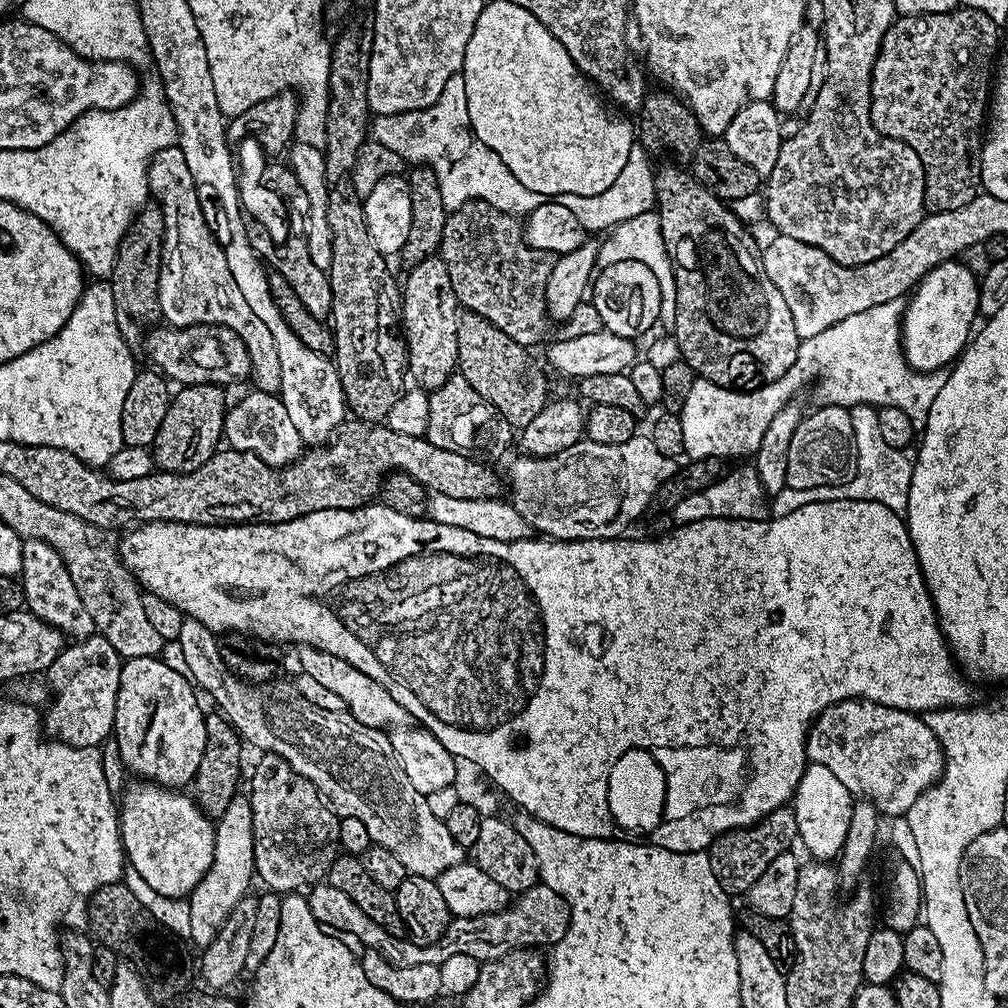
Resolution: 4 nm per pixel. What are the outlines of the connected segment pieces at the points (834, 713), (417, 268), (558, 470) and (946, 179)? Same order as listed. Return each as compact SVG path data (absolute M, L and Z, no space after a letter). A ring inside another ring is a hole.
M843 700L822 710L808 729L806 754L811 763L826 766L848 792L869 800L885 817L903 817L944 772L944 751L934 730L915 712L903 712L873 700Z
M439 255L413 264L407 270L408 277L402 280L402 339L408 353L406 368L421 389L435 390L458 368L458 305L454 286L450 286L450 270L446 270L446 262Z
M583 440L570 448L564 448L554 456L525 456L516 454L509 460L504 474L508 489L508 501L534 532L543 528L543 537L562 541L600 540L602 525L617 517L620 508L622 478L617 473L618 458L604 454L600 444Z
M957 6L942 14L901 15L893 20L882 38L872 71L870 118L877 132L909 144L914 154L918 154L924 167L924 203L932 212L958 210L981 191L982 129L986 124L986 105L990 100L990 81L994 76L1000 32L998 25L986 14Z

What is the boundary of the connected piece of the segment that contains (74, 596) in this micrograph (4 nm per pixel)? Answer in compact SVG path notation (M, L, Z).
M24 540L24 558L18 579L24 590L27 611L42 618L42 622L60 629L65 637L76 640L85 640L96 632L90 610L86 610L78 594L78 586L74 586L74 578L70 578L70 570L66 570L66 562L54 546L44 540Z

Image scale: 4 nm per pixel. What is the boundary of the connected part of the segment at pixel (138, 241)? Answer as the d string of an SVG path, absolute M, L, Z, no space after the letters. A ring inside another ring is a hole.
M148 202L136 213L132 225L121 240L110 277L118 330L129 345L141 343L142 337L161 319L160 315L160 271L164 257L164 215L160 205Z

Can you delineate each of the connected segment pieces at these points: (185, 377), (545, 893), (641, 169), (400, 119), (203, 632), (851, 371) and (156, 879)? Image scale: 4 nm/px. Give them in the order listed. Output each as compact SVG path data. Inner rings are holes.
M195 324L189 328L174 328L171 326L156 326L147 333L148 356L155 367L169 381L177 385L219 384L229 386L239 380L248 380L252 375L250 354L246 350L246 342L221 324Z
M326 882L315 885L307 893L307 898L310 914L314 914L314 918L325 929L343 934L345 937L353 936L348 938L357 945L365 944L363 946L365 949L382 954L391 964L396 964L399 968L419 964L440 965L454 954L470 954L470 958L483 962L502 958L502 954L510 954L510 950L536 948L541 946L540 944L551 946L558 943L562 934L566 934L570 922L567 900L560 893L550 890L550 886L539 882L530 890L519 893L508 907L500 912L453 919L448 931L437 944L416 944L410 939L386 934L386 930L382 930L378 922L366 918L366 914L362 914L362 910L358 910L358 906L354 906L354 902L350 902L350 898L342 894L342 890L334 890L334 886Z
M639 142L633 143L629 163L623 167L622 173L614 180L614 185L610 186L609 190L592 196L562 196L559 197L560 204L570 207L586 232L592 232L592 230L606 232L618 226L622 221L653 211L657 205L656 172L650 160L652 160L651 155L645 150L644 145Z
M457 74L446 82L440 99L422 110L410 110L393 116L376 116L370 128L371 135L406 162L416 166L428 165L440 183L442 202L449 212L457 212L471 200L484 200L495 209L515 216L524 216L542 203L534 190L526 190L510 173L502 158L498 158L474 134L466 106L466 86L463 75Z
M185 619L178 647L187 675L201 689L216 692L219 711L247 743L249 740L264 754L276 751L287 767L319 790L337 817L358 818L370 830L373 845L390 850L408 873L436 878L450 866L465 863L466 849L454 842L443 820L430 812L426 796L410 786L387 731L356 721L347 710L322 710L314 702L306 702L291 679L260 683L237 676L220 657L217 633L202 622Z
M903 299L891 300L882 302L878 306L870 306L870 310L861 310L859 314L850 314L850 318L842 318L842 322L834 322L834 326L822 330L822 334L814 334L814 338L801 340L798 346L798 358L794 358L794 366L790 366L790 370L786 370L782 378L769 380L768 383L751 390L720 388L714 382L696 378L690 394L687 395L684 409L679 413L685 453L696 458L720 460L728 456L751 457L758 450L762 442L762 434L766 434L766 426L774 422L774 416L778 414L778 410L782 410L785 404L793 403L795 396L792 395L811 380L816 380L816 396L820 399L821 405L833 404L849 410L859 404L871 404L877 410L897 408L910 418L910 422L917 430L923 429L928 423L930 406L934 406L934 398L938 398L938 390L946 386L948 372L944 370L917 372L905 362L902 347L902 321L905 307Z
M136 778L124 789L118 804L122 852L127 863L142 874L157 897L184 898L198 886L214 862L216 826L191 795Z

